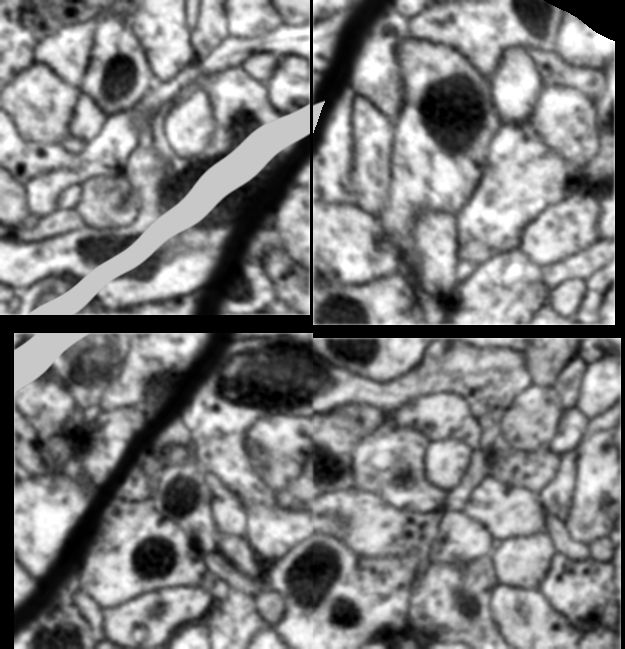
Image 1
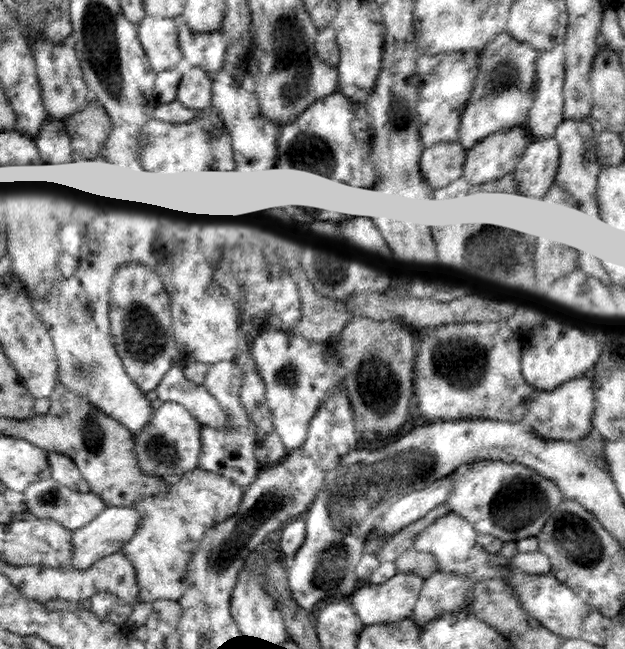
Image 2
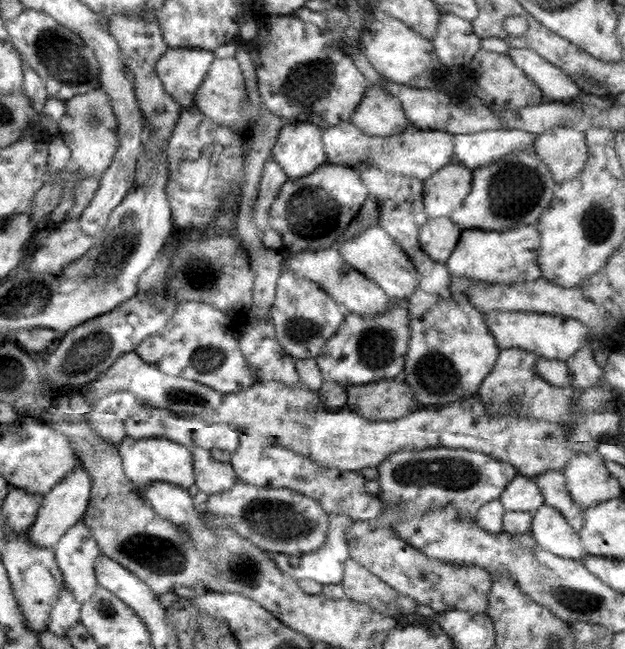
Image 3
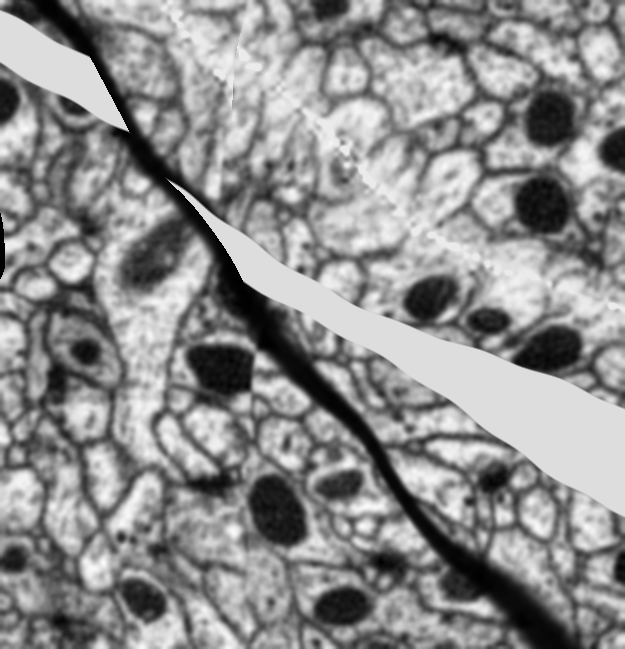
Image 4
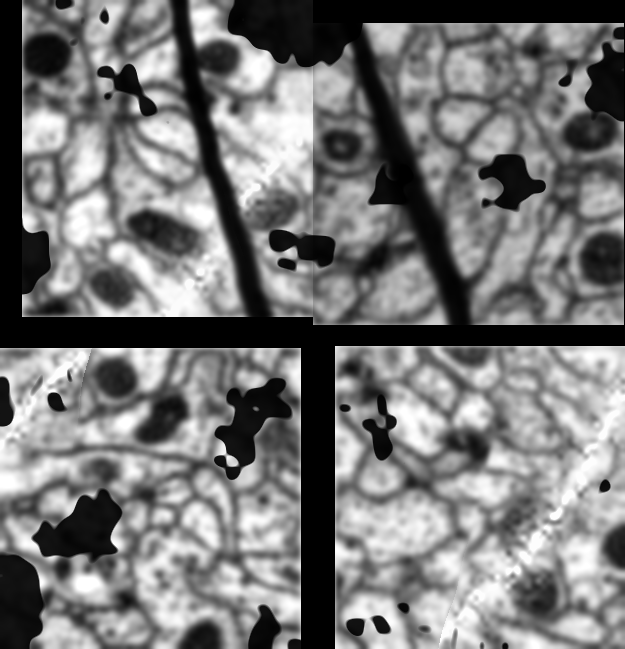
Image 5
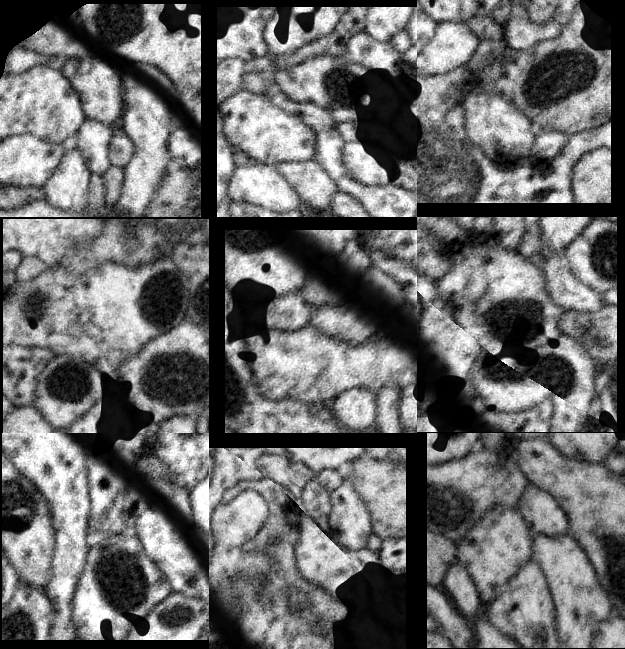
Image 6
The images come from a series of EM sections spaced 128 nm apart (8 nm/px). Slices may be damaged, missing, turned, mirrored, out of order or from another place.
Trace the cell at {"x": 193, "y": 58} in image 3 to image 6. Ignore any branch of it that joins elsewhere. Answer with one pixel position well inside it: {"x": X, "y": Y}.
{"x": 68, "y": 387}

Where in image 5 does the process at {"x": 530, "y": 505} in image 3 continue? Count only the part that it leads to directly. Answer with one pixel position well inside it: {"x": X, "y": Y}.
{"x": 175, "y": 491}

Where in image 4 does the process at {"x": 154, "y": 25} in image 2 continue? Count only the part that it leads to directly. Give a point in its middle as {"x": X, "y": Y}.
{"x": 536, "y": 513}

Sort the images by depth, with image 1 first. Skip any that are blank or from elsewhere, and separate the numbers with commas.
1, 6, 2, 3, 5, 4

